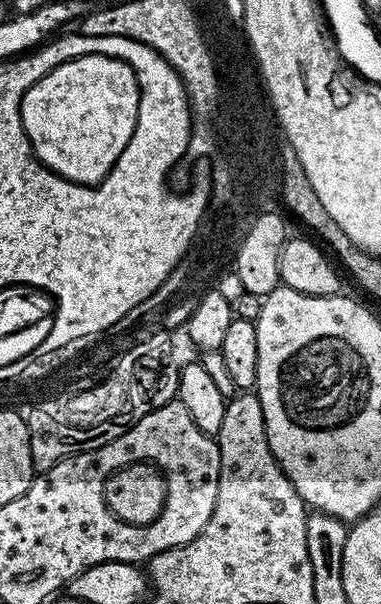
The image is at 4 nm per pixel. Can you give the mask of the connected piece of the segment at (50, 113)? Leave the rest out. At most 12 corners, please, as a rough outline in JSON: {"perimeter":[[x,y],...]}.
{"perimeter":[[83,55],[23,95],[35,156],[96,185],[135,132],[135,69]]}

